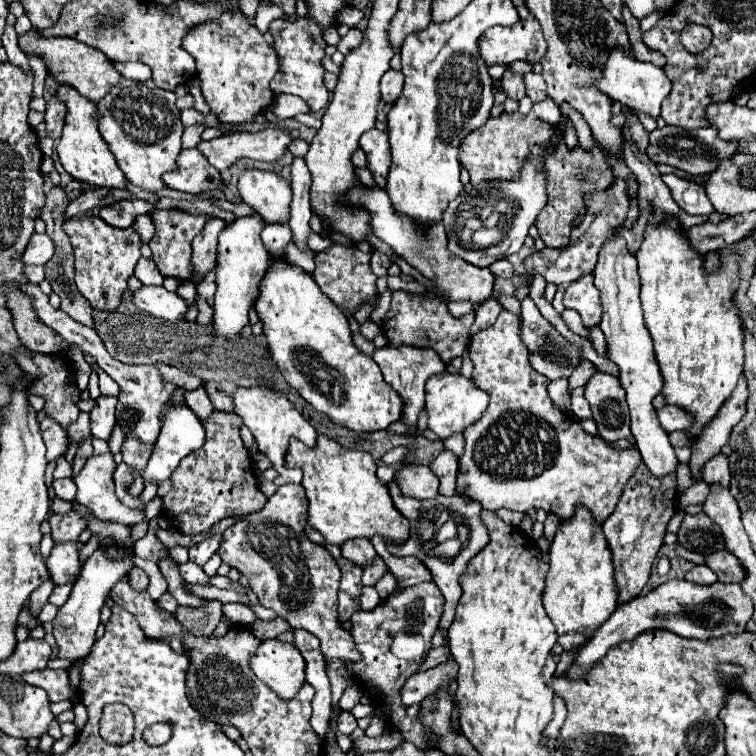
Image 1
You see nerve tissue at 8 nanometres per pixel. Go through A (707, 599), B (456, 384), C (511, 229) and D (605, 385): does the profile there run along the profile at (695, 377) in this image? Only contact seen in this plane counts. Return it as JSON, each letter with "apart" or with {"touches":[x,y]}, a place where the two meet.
{"A":"apart","B":"apart","C":"apart","D":"apart"}

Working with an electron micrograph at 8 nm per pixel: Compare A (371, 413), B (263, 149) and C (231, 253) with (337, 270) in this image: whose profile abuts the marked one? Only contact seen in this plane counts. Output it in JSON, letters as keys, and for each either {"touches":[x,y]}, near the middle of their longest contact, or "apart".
{"A":{"touches":[328,297]},"B":"apart","C":"apart"}

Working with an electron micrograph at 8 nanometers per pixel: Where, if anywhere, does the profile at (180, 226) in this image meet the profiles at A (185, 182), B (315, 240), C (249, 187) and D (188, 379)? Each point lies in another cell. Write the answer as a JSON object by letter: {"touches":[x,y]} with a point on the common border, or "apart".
{"A":"apart","B":"apart","C":"apart","D":"apart"}

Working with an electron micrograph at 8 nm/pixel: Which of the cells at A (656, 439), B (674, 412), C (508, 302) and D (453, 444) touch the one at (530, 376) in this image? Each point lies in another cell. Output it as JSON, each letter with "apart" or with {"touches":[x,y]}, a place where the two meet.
{"A":{"touches":[638,453]},"B":"apart","C":{"touches":[513,313]},"D":{"touches":[464,445]}}

